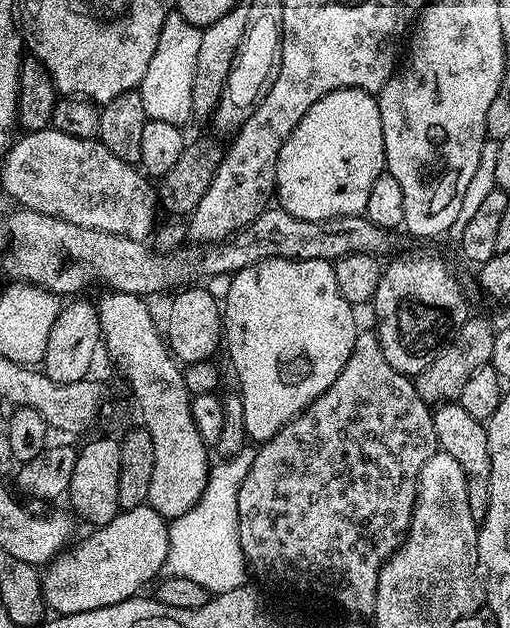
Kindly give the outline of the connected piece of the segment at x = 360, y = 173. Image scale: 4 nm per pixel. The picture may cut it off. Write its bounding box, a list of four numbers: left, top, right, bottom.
[275,89,385,219]

